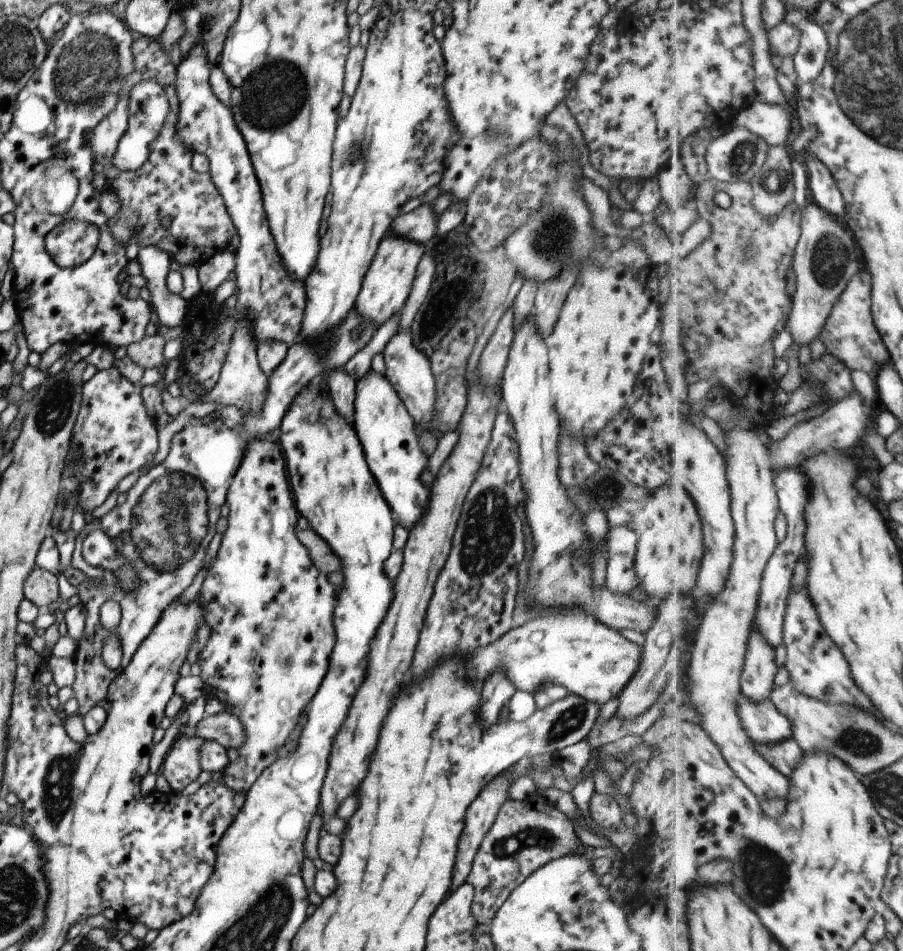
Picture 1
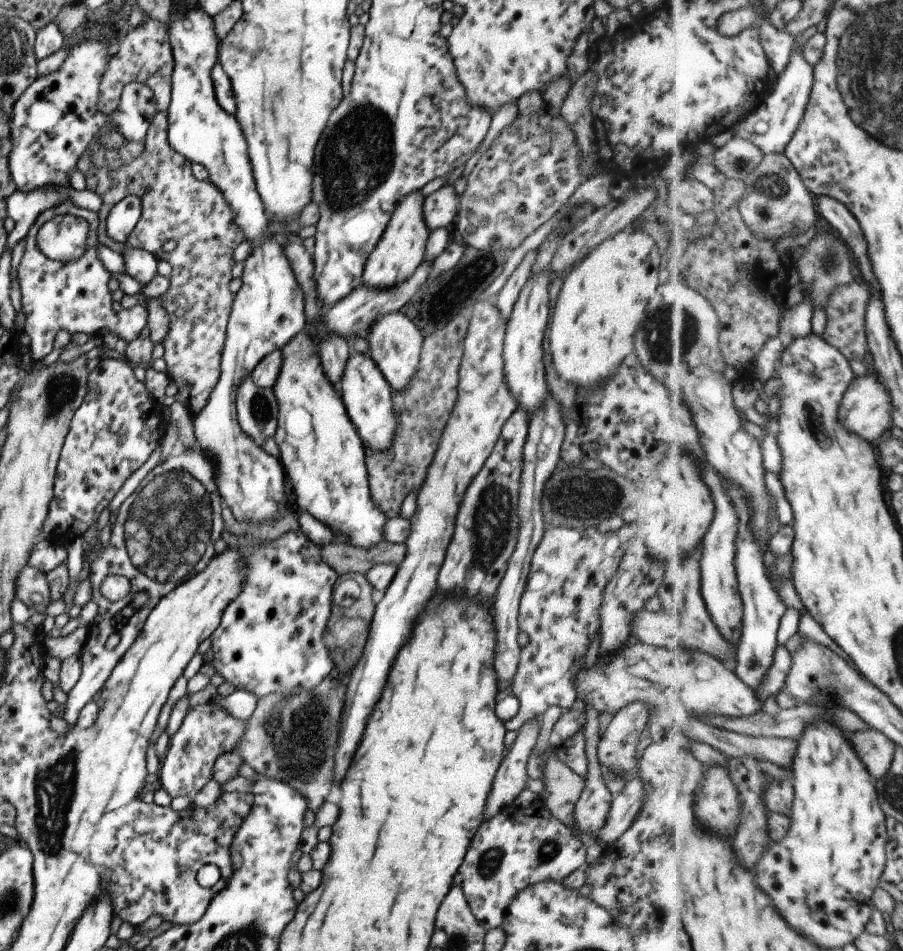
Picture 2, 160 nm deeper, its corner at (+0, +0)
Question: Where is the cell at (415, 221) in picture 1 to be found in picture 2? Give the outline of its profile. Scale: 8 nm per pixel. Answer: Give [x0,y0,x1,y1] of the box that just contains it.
[422,183,458,231]

